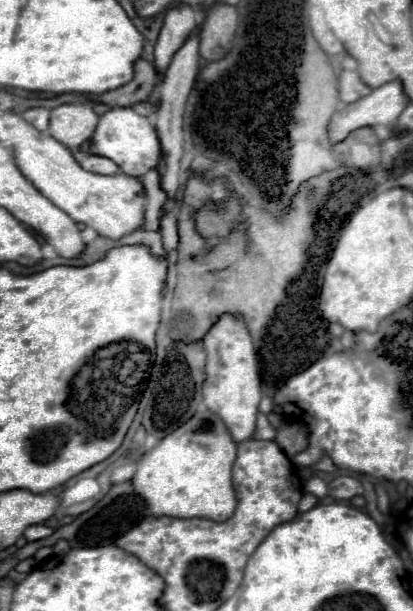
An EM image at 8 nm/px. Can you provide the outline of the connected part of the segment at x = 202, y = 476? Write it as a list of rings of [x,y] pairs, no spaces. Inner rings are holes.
[[[198,409],[190,421],[182,423],[178,431],[166,435],[152,451],[138,459],[132,485],[156,517],[206,517],[226,521],[236,507],[232,489],[234,459],[236,443],[228,427],[212,411]]]

